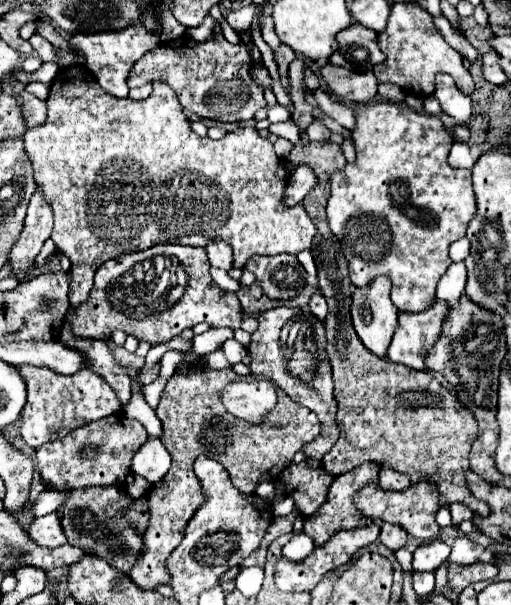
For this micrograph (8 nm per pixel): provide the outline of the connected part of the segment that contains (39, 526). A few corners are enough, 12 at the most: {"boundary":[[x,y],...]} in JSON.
{"boundary":[[56,512],[34,518],[28,536],[46,548],[66,544]]}

